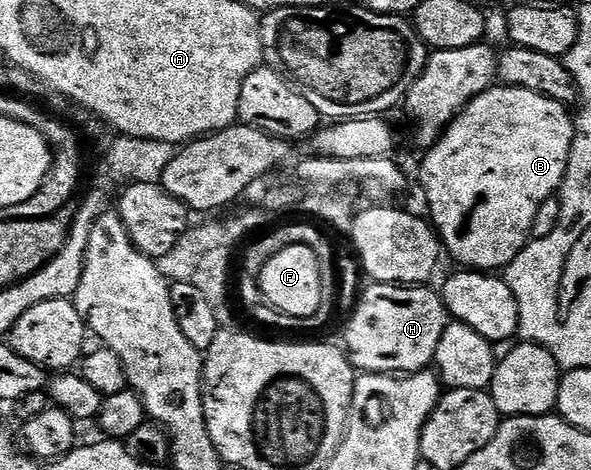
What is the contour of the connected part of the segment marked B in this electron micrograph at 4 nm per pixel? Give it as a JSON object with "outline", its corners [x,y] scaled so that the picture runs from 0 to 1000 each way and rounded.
{"outline":[[[849,177],[836,179],[824,194],[817,194],[804,211],[797,211],[792,223],[768,249],[766,260],[758,266],[751,283],[739,294],[734,309],[724,311],[719,336],[712,343],[712,394],[719,400],[719,428],[726,434],[724,460],[729,477],[750,523],[751,536],[760,538],[775,555],[775,566],[785,568],[794,577],[848,577],[854,566],[865,562],[885,534],[898,511],[905,455],[912,451],[912,440],[929,419],[937,417],[948,404],[959,347],[966,330],[966,313],[973,289],[973,257],[964,236],[954,221],[929,209],[922,200],[907,198],[902,191],[882,189],[878,183],[854,181]]]}

